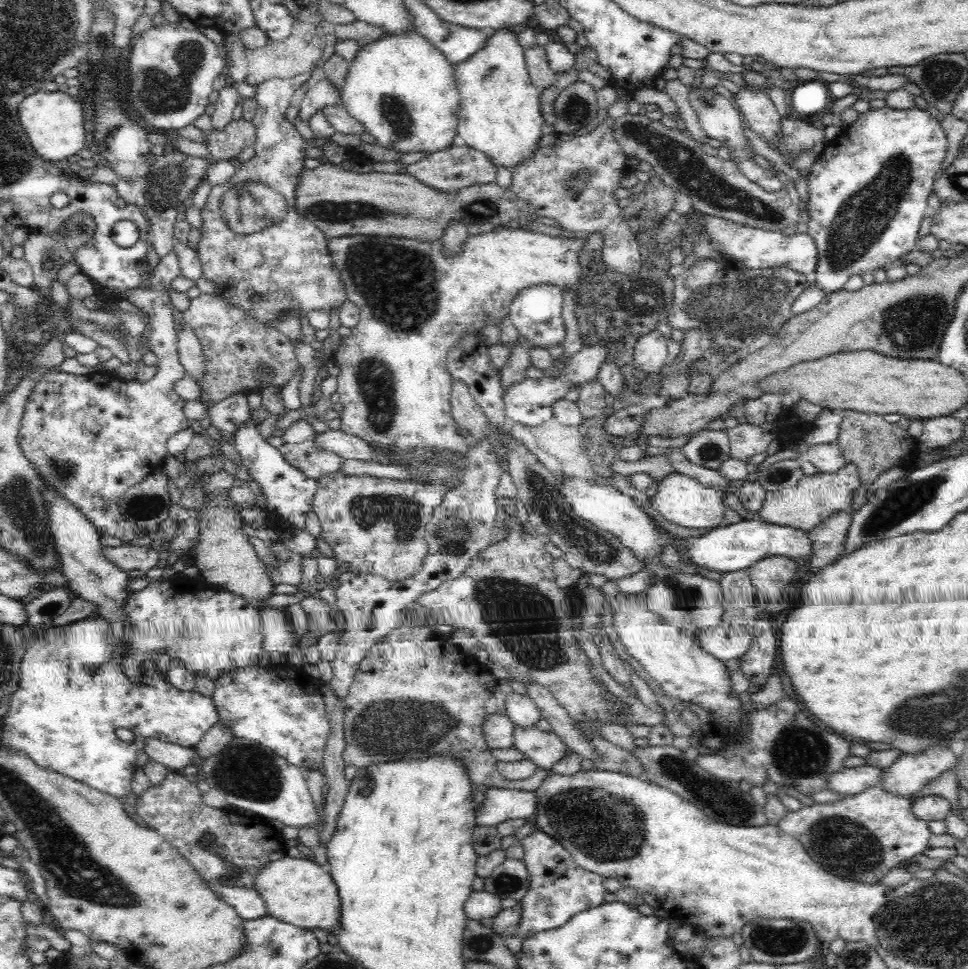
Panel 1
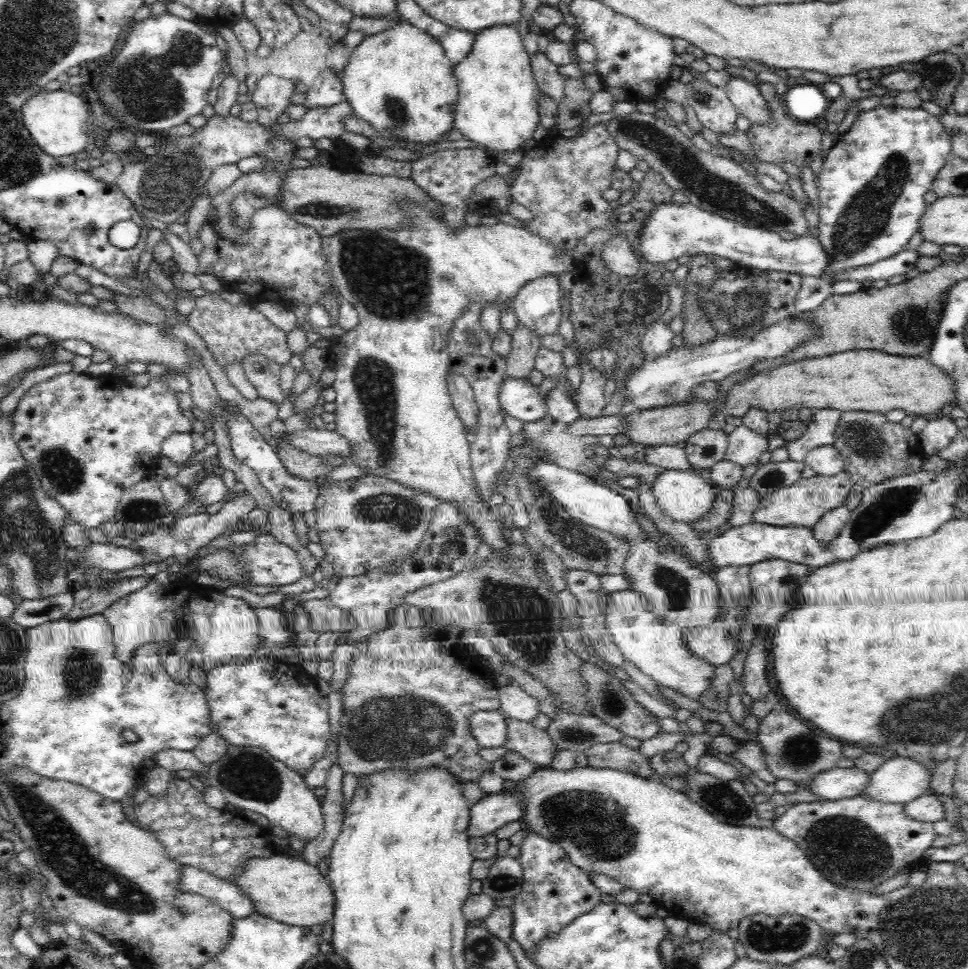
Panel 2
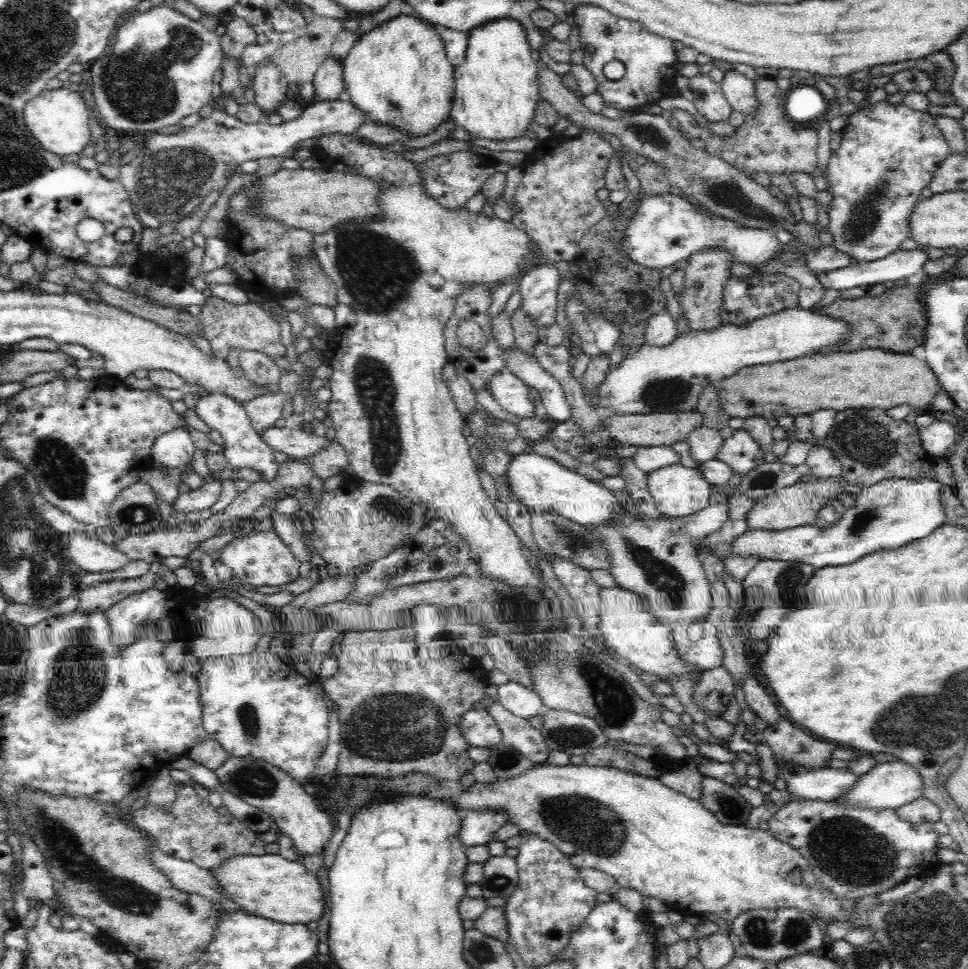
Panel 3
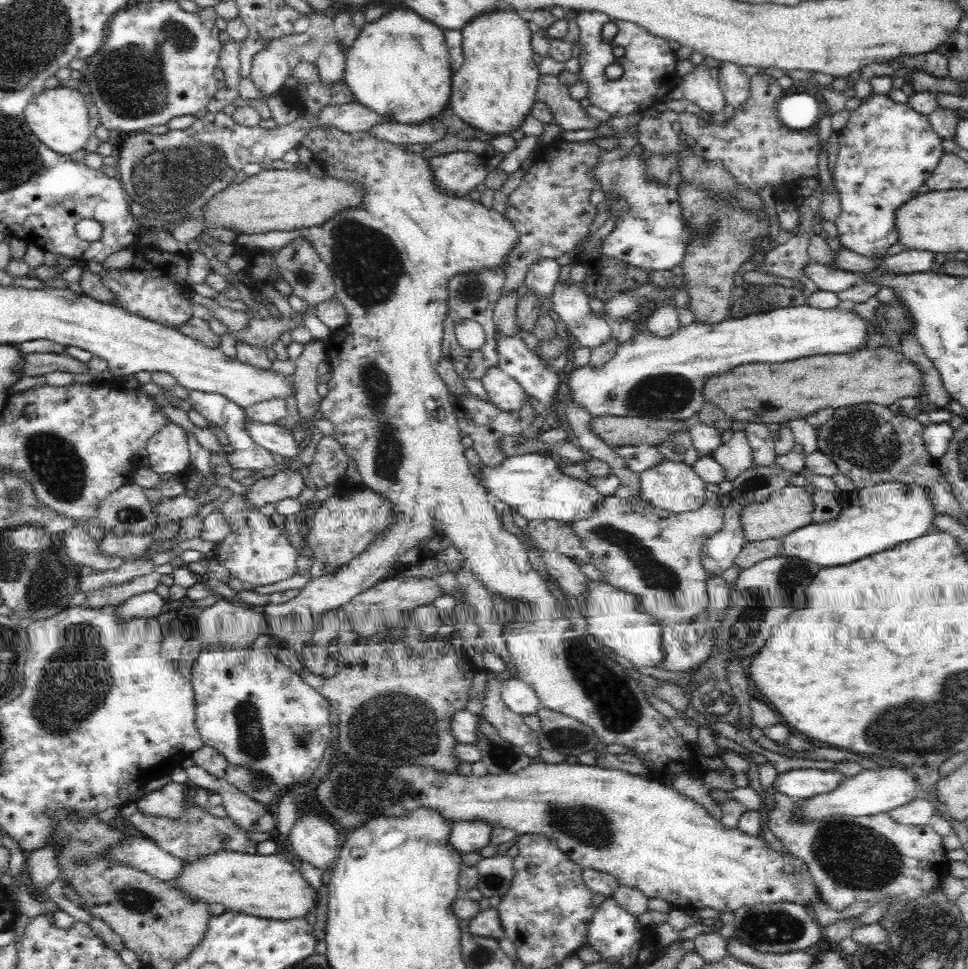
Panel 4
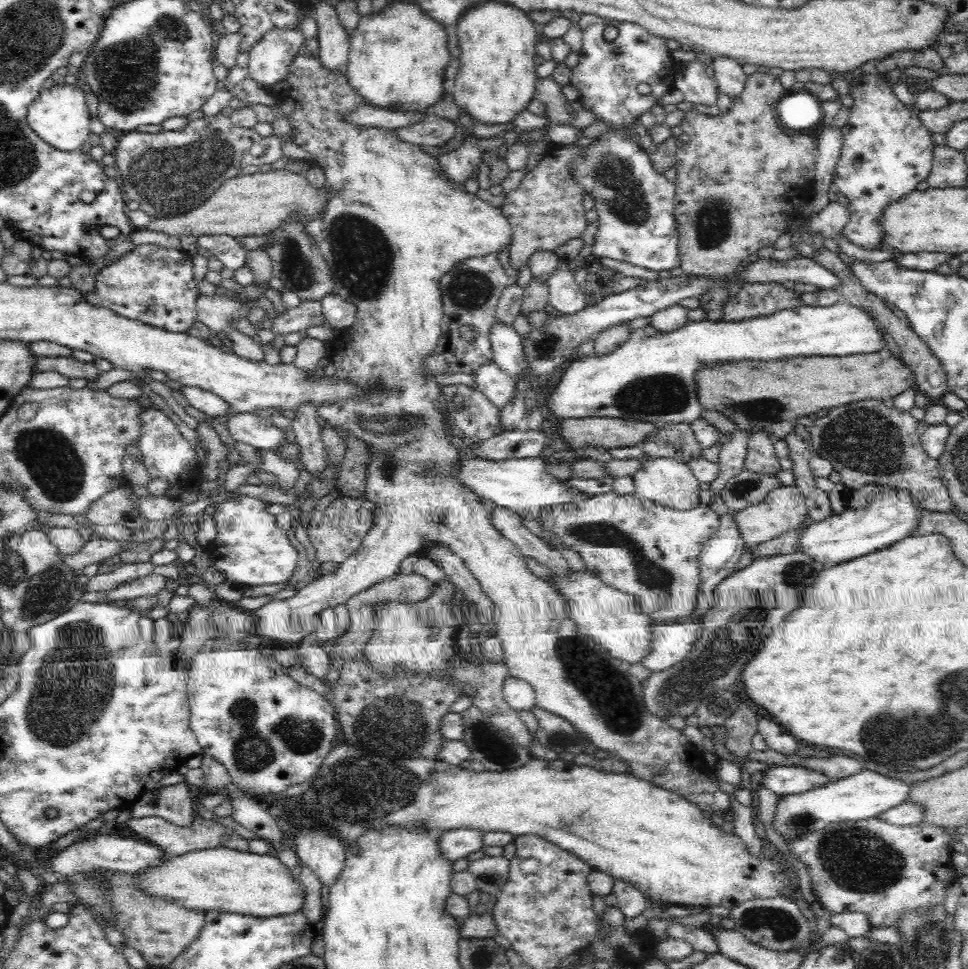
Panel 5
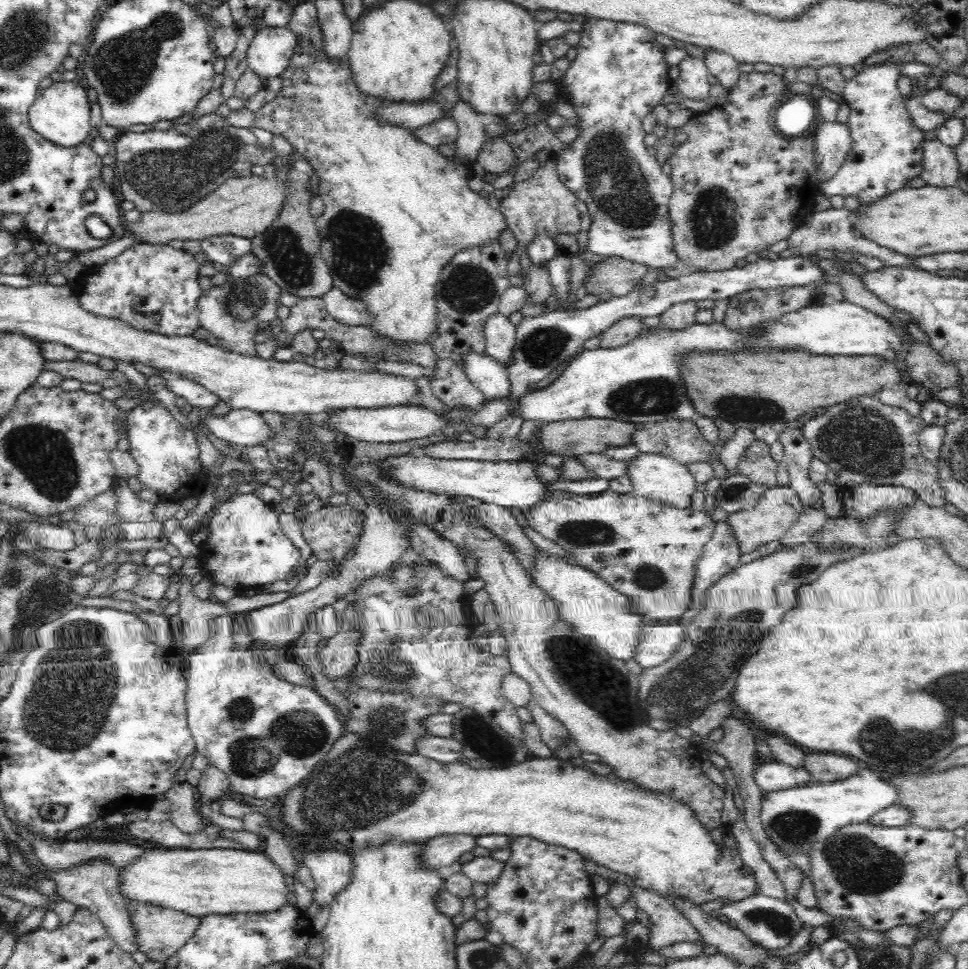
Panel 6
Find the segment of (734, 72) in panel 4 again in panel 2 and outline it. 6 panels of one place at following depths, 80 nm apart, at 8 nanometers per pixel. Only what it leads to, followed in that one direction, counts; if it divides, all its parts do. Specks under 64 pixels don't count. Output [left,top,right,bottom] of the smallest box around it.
[723,77,771,126]

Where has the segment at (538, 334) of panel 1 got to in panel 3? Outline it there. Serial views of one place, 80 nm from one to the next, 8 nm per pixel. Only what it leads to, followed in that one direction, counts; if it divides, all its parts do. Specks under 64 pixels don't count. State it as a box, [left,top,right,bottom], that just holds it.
[520,263,561,326]

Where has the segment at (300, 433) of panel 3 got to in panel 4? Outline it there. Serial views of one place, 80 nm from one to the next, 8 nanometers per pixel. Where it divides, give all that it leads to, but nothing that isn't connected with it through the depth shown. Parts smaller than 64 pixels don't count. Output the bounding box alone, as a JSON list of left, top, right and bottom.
[246,418,300,459]

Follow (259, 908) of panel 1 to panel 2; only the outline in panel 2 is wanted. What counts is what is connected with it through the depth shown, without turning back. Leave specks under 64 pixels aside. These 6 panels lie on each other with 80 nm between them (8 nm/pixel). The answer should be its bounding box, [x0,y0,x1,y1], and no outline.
[179,864,254,918]

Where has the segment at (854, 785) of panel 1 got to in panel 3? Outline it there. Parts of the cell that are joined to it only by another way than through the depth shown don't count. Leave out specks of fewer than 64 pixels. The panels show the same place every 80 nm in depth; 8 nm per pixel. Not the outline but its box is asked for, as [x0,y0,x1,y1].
[785,768,857,802]

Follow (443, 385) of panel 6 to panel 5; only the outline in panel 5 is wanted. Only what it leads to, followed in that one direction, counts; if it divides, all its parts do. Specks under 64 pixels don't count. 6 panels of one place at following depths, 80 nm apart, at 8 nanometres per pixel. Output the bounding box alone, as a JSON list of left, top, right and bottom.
[442,384,501,444]

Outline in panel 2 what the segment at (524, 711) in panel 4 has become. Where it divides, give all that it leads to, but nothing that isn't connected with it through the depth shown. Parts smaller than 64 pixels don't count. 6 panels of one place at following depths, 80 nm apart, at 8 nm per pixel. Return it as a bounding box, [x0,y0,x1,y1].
[500,684,541,723]

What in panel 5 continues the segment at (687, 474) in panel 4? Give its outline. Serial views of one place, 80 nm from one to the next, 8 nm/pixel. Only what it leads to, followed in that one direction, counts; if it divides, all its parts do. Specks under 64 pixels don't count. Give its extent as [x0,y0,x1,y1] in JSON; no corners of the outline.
[632,456,699,511]

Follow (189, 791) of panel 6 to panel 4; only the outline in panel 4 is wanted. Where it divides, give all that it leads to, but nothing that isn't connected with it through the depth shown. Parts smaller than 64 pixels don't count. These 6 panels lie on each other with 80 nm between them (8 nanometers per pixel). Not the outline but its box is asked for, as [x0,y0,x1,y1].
[136,782,187,818]

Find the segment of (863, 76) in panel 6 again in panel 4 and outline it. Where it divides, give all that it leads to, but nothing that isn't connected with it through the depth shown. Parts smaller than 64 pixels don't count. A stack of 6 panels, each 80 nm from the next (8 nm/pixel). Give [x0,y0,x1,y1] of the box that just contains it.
[834,93,943,258]

